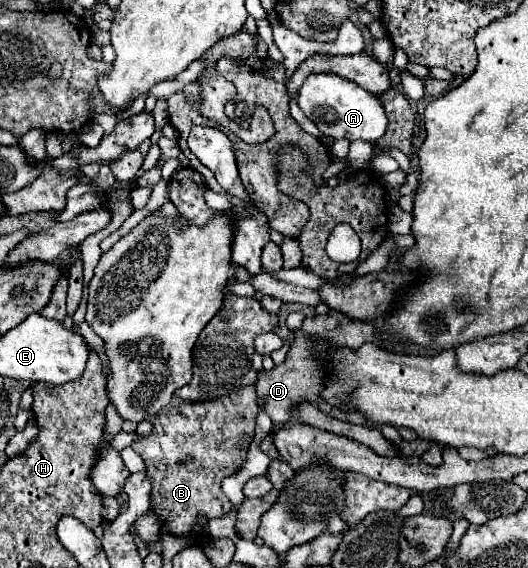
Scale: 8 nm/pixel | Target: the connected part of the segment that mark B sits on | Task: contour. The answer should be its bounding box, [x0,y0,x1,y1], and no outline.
[130,385,256,537]

